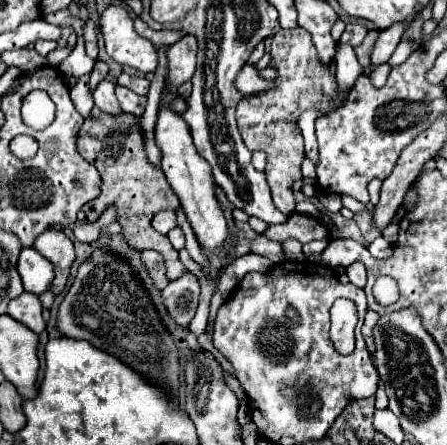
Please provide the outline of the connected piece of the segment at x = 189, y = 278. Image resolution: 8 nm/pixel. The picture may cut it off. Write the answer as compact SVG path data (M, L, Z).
M186 271L180 279L172 281L162 291L162 299L170 311L170 317L174 317L184 327L188 327L190 319L196 313L198 297L200 297L200 281L192 271Z

